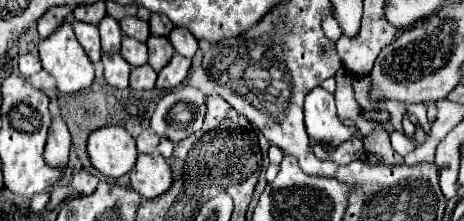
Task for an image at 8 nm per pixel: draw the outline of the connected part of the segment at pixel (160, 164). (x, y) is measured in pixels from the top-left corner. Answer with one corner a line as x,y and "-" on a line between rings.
138,154
136,166
130,170
132,188
142,198
156,198
170,188
170,164
160,154

